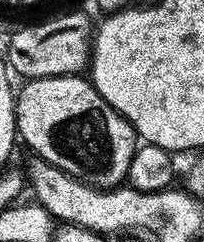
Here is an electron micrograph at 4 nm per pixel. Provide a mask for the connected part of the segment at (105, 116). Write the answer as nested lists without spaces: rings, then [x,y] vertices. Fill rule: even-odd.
[[[71,75],[68,77],[36,77],[25,82],[26,86],[17,94],[16,108],[17,108],[17,136],[23,141],[26,140],[32,148],[35,149],[34,153],[39,158],[42,158],[48,165],[55,165],[68,174],[70,177],[78,178],[79,181],[95,186],[103,191],[107,189],[113,189],[121,186],[126,181],[126,172],[128,167],[132,163],[132,155],[134,150],[138,148],[140,144],[140,138],[135,133],[134,128],[131,127],[129,121],[126,118],[121,117],[112,106],[104,100],[101,95],[94,89],[93,84],[89,80],[83,79],[78,75]]]

